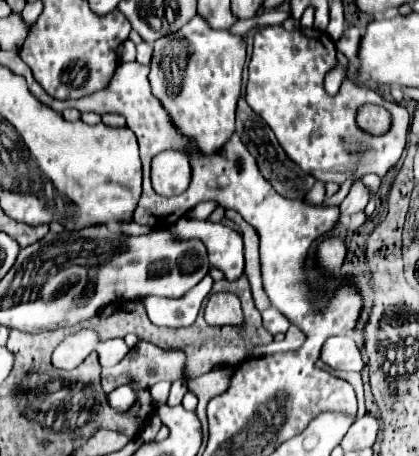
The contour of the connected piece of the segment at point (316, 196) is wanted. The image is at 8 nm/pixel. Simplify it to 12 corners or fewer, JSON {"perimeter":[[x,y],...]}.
{"perimeter":[[316,181],[303,198],[309,204],[321,204],[325,198],[325,184]]}

